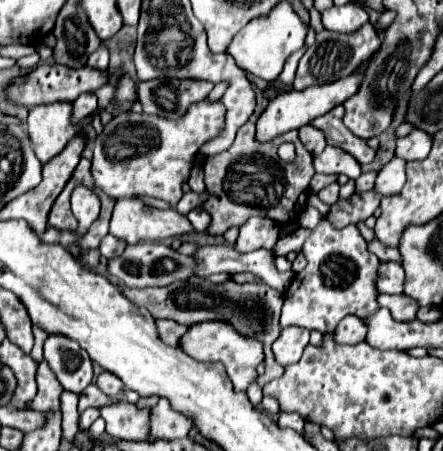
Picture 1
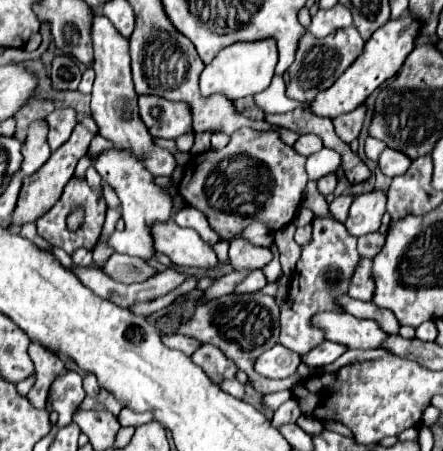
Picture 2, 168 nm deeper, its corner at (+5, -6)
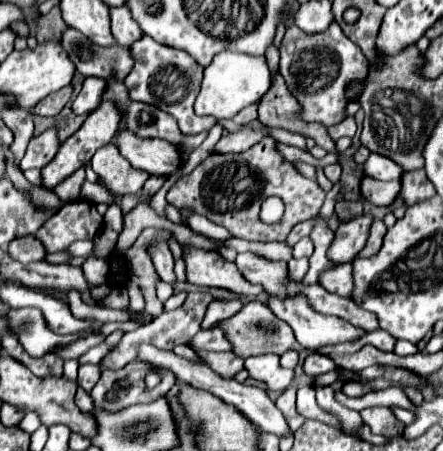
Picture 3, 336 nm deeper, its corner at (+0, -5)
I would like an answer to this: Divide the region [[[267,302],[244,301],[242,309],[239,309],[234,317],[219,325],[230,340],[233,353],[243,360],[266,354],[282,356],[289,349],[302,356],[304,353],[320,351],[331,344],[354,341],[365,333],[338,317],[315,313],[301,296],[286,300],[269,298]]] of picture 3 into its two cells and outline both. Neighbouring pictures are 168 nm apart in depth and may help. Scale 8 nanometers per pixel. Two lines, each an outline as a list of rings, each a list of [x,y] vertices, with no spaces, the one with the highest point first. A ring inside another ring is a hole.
[[[301,296],[286,300],[269,298],[267,302],[266,305],[274,313],[275,317],[278,317],[292,328],[294,338],[297,339],[297,343],[302,348],[305,348],[306,353],[320,351],[325,346],[331,346],[331,344],[354,341],[354,339],[365,333],[362,329],[357,329],[354,325],[338,317],[315,313],[311,309],[311,305],[308,305],[307,300]]]
[[[256,300],[244,301],[242,309],[239,309],[234,317],[220,323],[219,326],[228,336],[233,353],[243,360],[251,356],[266,354],[282,356],[289,349],[297,351],[301,356],[306,353],[305,348],[302,348],[297,343],[297,339],[294,338],[292,328],[275,317],[266,303],[260,303]]]

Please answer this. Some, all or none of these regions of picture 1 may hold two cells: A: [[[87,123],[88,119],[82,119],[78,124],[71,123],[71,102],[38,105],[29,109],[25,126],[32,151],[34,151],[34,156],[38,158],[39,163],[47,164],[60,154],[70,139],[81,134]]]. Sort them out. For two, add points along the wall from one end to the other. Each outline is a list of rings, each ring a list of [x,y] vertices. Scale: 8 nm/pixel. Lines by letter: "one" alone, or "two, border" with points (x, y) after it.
A: one

